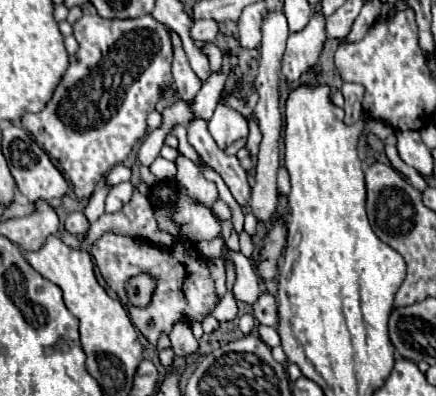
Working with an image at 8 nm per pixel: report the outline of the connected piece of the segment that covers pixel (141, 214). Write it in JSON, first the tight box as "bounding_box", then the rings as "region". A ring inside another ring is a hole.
{"bounding_box":[85,187,175,247],"region":[[[137,187],[133,191],[133,197],[131,197],[129,205],[123,205],[121,211],[111,213],[111,215],[103,213],[91,225],[91,229],[85,235],[85,241],[93,243],[93,241],[97,241],[107,231],[139,237],[143,241],[151,241],[151,243],[161,245],[161,247],[171,247],[175,243],[169,233],[159,231],[157,221],[153,217],[153,207],[149,203],[149,197],[141,195],[137,191]]]}

